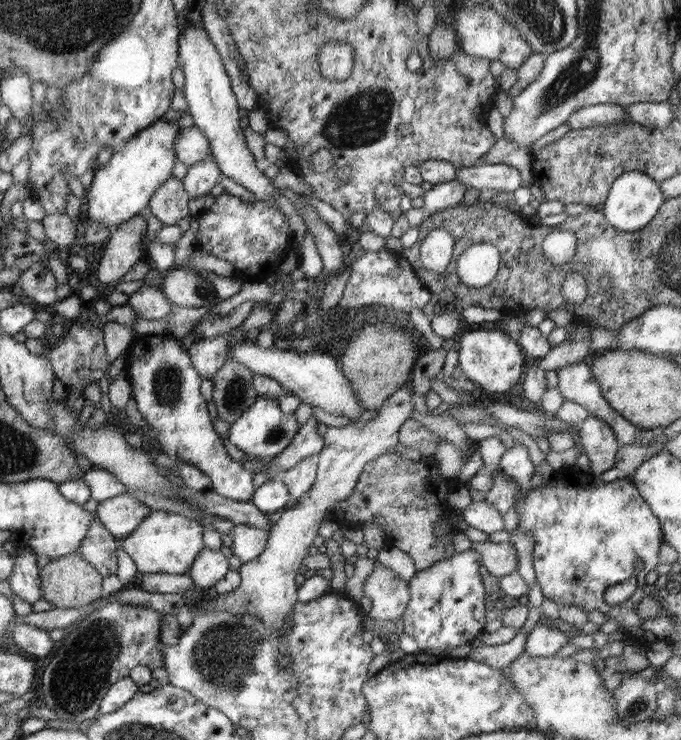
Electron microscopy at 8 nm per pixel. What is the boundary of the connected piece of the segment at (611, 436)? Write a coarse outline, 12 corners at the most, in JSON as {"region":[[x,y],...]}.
{"region":[[589,416],[577,442],[597,478],[615,466],[619,439],[607,422]]}

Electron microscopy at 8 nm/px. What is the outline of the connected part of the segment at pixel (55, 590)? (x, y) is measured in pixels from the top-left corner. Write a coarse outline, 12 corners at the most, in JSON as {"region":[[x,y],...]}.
{"region":[[78,553],[39,571],[54,609],[105,598],[104,576]]}

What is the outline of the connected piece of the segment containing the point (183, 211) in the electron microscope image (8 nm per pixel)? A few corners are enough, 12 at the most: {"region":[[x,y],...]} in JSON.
{"region":[[170,177],[150,198],[148,208],[162,224],[190,216],[182,181]]}

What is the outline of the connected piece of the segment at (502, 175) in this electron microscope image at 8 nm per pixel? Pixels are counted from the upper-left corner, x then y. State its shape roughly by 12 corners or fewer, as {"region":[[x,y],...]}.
{"region":[[505,164],[458,169],[468,189],[514,193],[523,186],[517,169]]}

